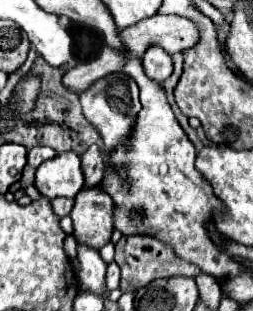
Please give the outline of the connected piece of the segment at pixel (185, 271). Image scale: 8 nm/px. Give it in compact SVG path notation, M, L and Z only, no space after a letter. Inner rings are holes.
M135 235L135 237L121 237L119 243L115 245L115 263L121 269L121 291L123 293L135 293L137 289L149 285L151 281L159 279L159 277L197 277L201 271L193 265L187 263L183 259L179 259L169 245L153 239L153 237L145 237L145 235Z

